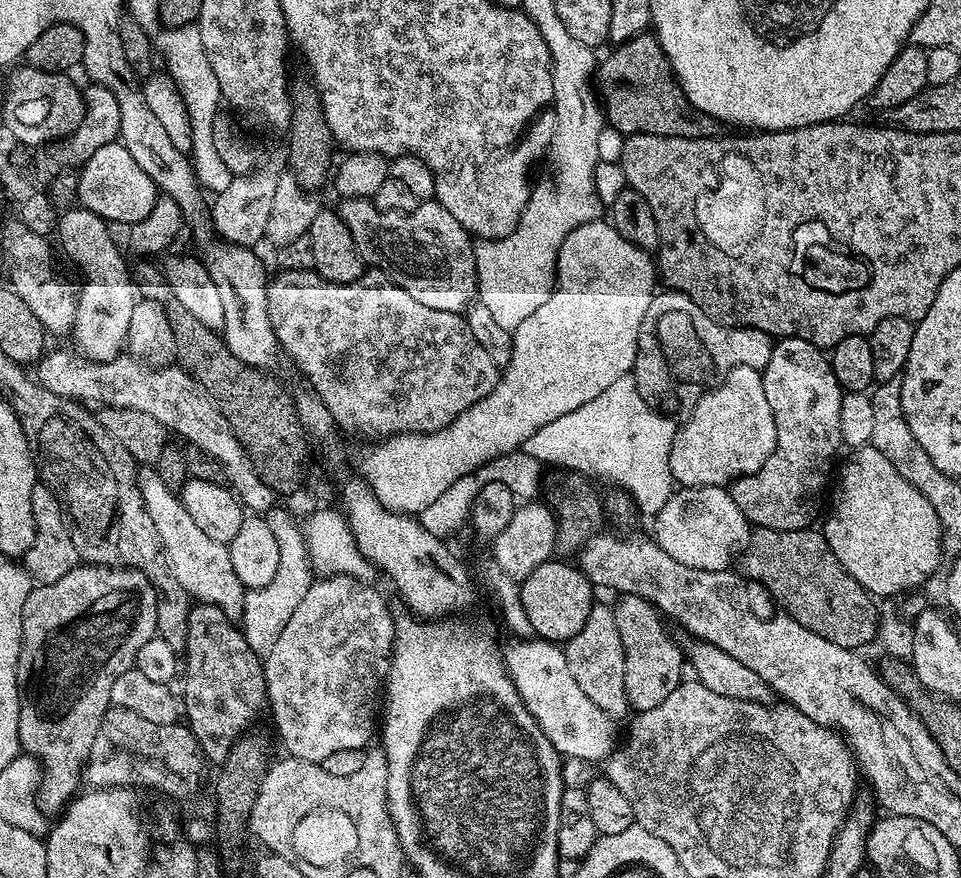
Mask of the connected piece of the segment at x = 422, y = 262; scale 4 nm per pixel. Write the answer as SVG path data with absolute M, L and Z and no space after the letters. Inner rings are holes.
M341 199L339 203L340 217L346 230L350 230L357 256L369 269L383 272L392 283L402 286L414 302L422 302L422 306L430 306L430 310L460 314L477 299L473 237L458 222L458 218L454 218L454 214L436 203L435 199L418 206L418 210L405 213L382 212L372 200Z

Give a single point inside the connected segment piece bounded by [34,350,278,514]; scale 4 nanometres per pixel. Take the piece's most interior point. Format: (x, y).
(170, 394)

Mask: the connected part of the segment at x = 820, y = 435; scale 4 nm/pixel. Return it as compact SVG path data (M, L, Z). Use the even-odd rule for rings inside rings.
M785 336L777 339L772 346L770 360L766 362L766 366L761 371L762 390L766 392L766 402L770 402L770 410L774 414L774 430L776 431L776 445L770 454L770 458L766 458L764 465L757 471L752 472L749 476L740 476L731 481L730 491L732 500L738 506L738 510L742 510L742 514L748 519L749 525L756 528L769 528L770 530L778 530L779 532L789 532L790 530L802 530L803 528L812 528L814 522L812 519L816 516L816 511L820 508L820 499L824 496L824 487L828 484L828 475L832 472L832 459L836 456L836 451L841 451L840 427L838 426L838 414L840 413L840 398L842 389L838 378L834 378L834 370L832 369L831 359L821 349L816 348L810 342L806 342L797 336Z

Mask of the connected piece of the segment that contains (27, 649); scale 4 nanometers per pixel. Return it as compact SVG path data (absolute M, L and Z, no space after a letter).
M78 566L74 570L70 570L70 574L62 574L62 578L58 578L58 582L33 587L32 593L26 598L26 606L22 606L22 638L20 639L20 657L18 658L18 682L20 683L18 738L21 749L40 762L42 775L38 803L45 816L59 817L73 797L77 795L78 789L81 787L79 784L82 784L82 773L94 752L92 747L95 746L96 739L100 736L100 727L103 724L105 727L106 717L110 712L114 682L121 674L126 674L126 670L136 667L138 650L142 650L143 644L150 642L150 638L157 635L159 601L160 595L156 593L156 588L146 573L140 572L136 568L110 568L107 566Z

